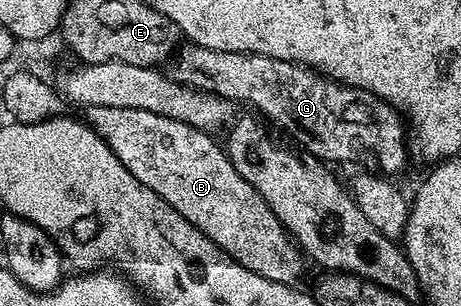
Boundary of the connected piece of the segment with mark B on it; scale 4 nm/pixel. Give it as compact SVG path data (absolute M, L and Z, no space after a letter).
M88 107L84 111L84 119L109 145L112 153L120 157L120 165L124 165L124 169L128 169L128 173L132 173L132 177L136 177L140 185L148 185L152 193L168 201L168 205L172 205L172 209L176 209L176 213L180 213L184 221L204 232L215 245L224 249L224 253L228 253L228 257L244 265L244 269L252 269L252 273L268 277L268 281L280 281L291 285L299 282L304 256L298 244L282 226L276 213L272 213L264 197L260 197L260 193L256 193L256 189L252 189L252 185L248 185L248 181L244 181L244 177L236 173L225 146L219 140L217 143L214 140L217 138L211 132L201 131L184 121L176 121L172 117L164 117L148 109Z

